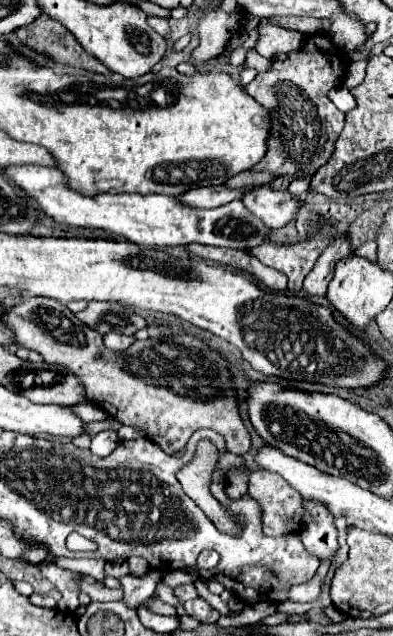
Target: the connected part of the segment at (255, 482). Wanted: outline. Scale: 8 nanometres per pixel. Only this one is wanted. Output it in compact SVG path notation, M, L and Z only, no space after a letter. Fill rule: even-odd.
M250 470L248 494L260 504L262 530L266 536L302 532L304 498L280 476L266 470Z

